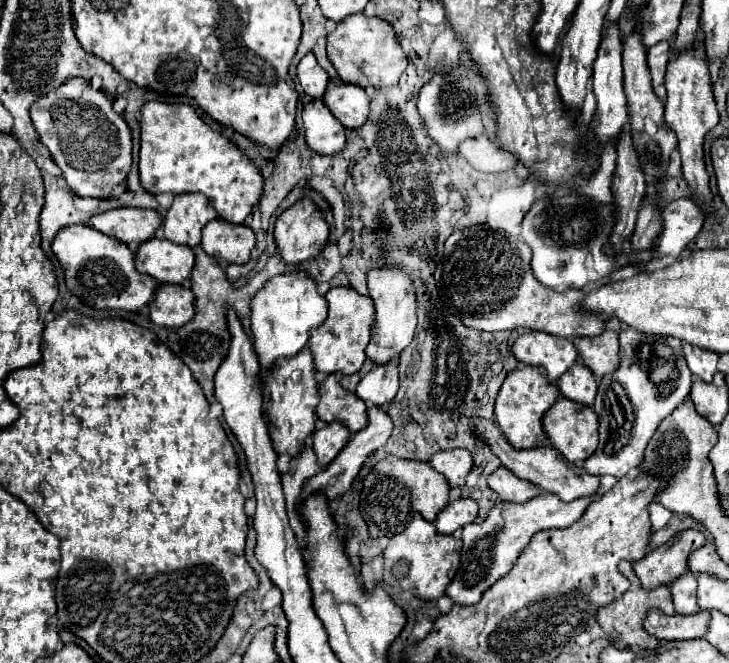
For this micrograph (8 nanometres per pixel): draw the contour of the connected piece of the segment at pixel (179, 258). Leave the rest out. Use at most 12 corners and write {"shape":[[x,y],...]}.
{"shape":[[152,237],[136,249],[136,269],[158,283],[184,283],[190,247]]}

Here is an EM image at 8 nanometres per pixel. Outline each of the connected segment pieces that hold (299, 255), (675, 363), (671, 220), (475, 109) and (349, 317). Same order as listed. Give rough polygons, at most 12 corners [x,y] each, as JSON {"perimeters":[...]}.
{"perimeters":[[[312,199],[288,207],[274,227],[288,263],[316,257],[328,223]],[[626,329],[592,405],[590,475],[640,465],[688,397],[676,337]],[[692,199],[662,209],[654,257],[676,257],[706,215]],[[460,55],[418,95],[426,129],[446,155],[484,133],[484,79]],[[352,287],[326,293],[310,335],[314,365],[352,375],[366,361],[372,301]]]}

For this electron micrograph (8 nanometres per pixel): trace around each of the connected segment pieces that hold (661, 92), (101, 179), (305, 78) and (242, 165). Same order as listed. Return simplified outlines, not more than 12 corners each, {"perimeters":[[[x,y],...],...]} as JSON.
{"perimeters":[[[666,41],[648,49],[654,93],[664,99],[664,75],[670,57]],[[66,79],[30,107],[72,193],[106,199],[132,163],[102,91]],[[308,53],[296,67],[308,97],[318,99],[328,85],[326,71]],[[184,103],[140,109],[140,181],[244,223],[260,169]]]}

